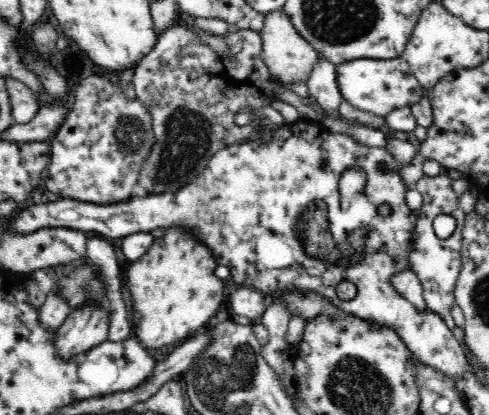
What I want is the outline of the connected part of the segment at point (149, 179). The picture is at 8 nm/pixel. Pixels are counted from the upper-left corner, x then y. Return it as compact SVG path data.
M179 20L157 37L153 52L134 69L135 94L150 112L155 133L150 155L139 170L136 190L142 194L176 191L194 181L212 155L232 143L252 139L252 129L258 129L260 119L240 127L234 123L234 115L246 105L264 107L270 103L268 99L276 99L272 83L278 81L262 61L259 33L233 29L221 37L235 60L215 53L190 25Z

